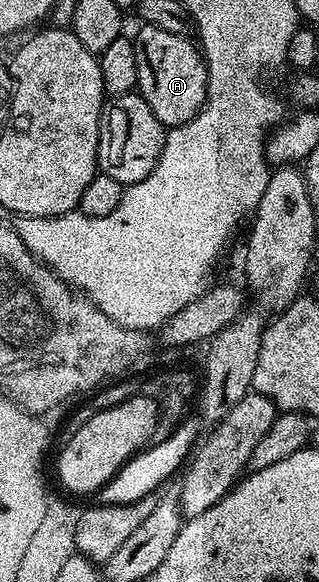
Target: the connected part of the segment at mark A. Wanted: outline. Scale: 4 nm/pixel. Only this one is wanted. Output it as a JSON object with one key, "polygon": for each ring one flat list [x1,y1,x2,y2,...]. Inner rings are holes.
{"polygon":[[142,25,140,29,133,38,135,64,139,64,136,93,140,94,143,100,147,100,147,104,151,104,151,112,155,112,155,116,167,128,187,124,187,120,194,118,205,107,209,70,205,67,204,57,192,41,188,42,190,39,184,34,163,32,163,28,147,25]]}

